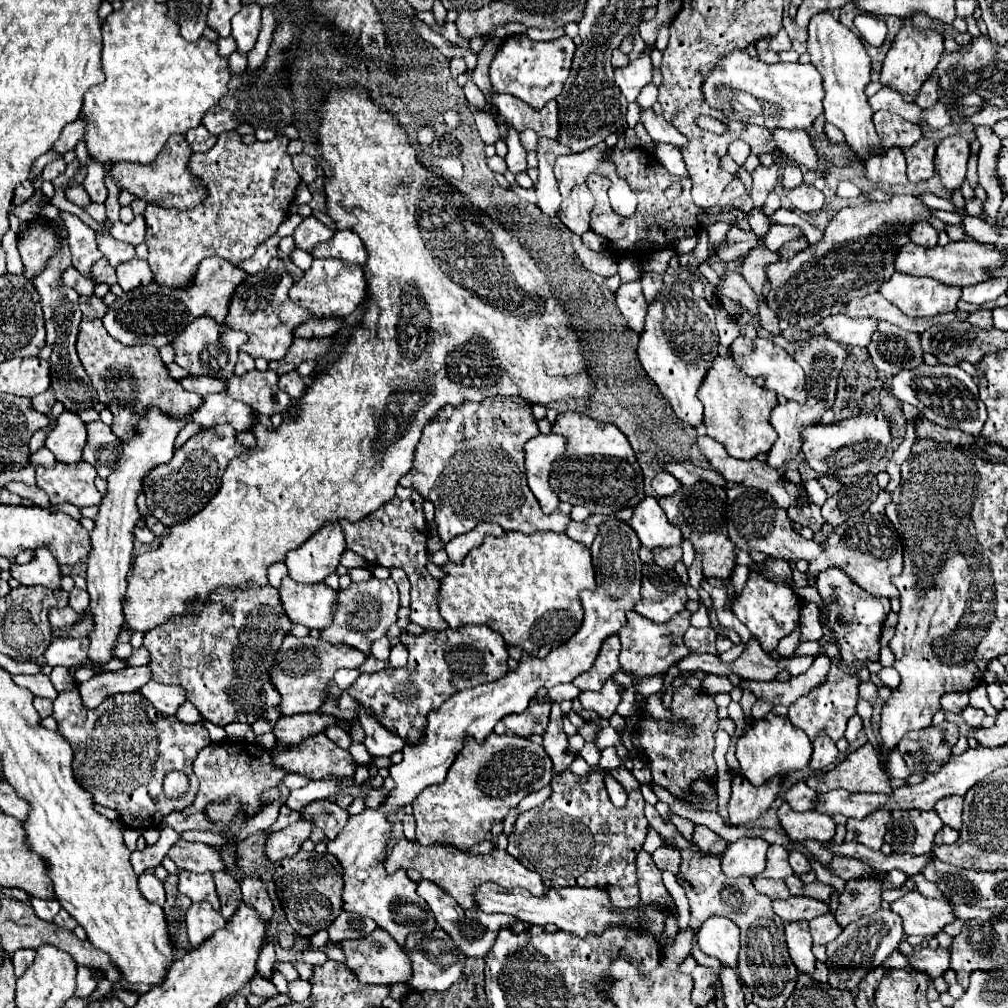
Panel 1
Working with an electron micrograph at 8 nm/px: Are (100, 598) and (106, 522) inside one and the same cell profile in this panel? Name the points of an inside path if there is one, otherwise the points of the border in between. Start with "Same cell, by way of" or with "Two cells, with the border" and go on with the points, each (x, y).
Same cell, by way of (106, 592), (99, 545)

